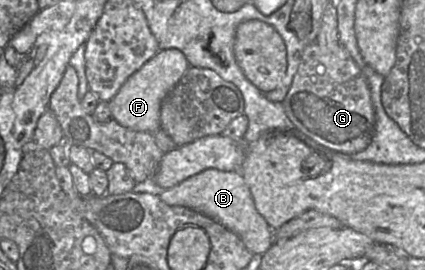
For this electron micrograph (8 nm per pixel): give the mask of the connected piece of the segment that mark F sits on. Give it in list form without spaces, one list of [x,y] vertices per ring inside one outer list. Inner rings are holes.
[[[178,49],[159,50],[127,79],[109,101],[112,118],[126,128],[153,135],[161,129],[160,108],[163,100],[189,67],[186,57]]]

